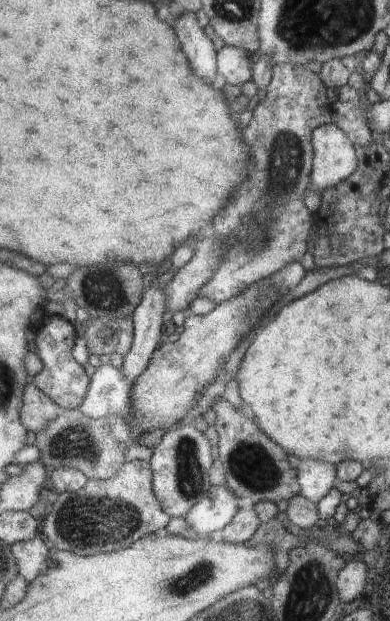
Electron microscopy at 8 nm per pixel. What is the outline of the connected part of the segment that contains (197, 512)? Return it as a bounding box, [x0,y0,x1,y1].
[185,486,244,539]

